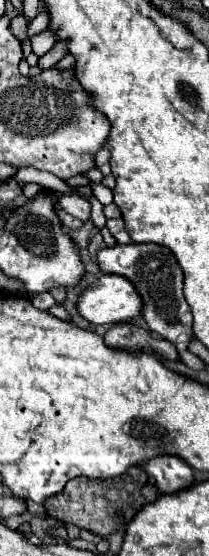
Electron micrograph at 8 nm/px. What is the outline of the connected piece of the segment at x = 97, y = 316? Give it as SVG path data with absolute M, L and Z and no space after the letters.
M103 274L83 292L77 310L93 324L123 324L139 318L143 304L129 280L117 274Z

